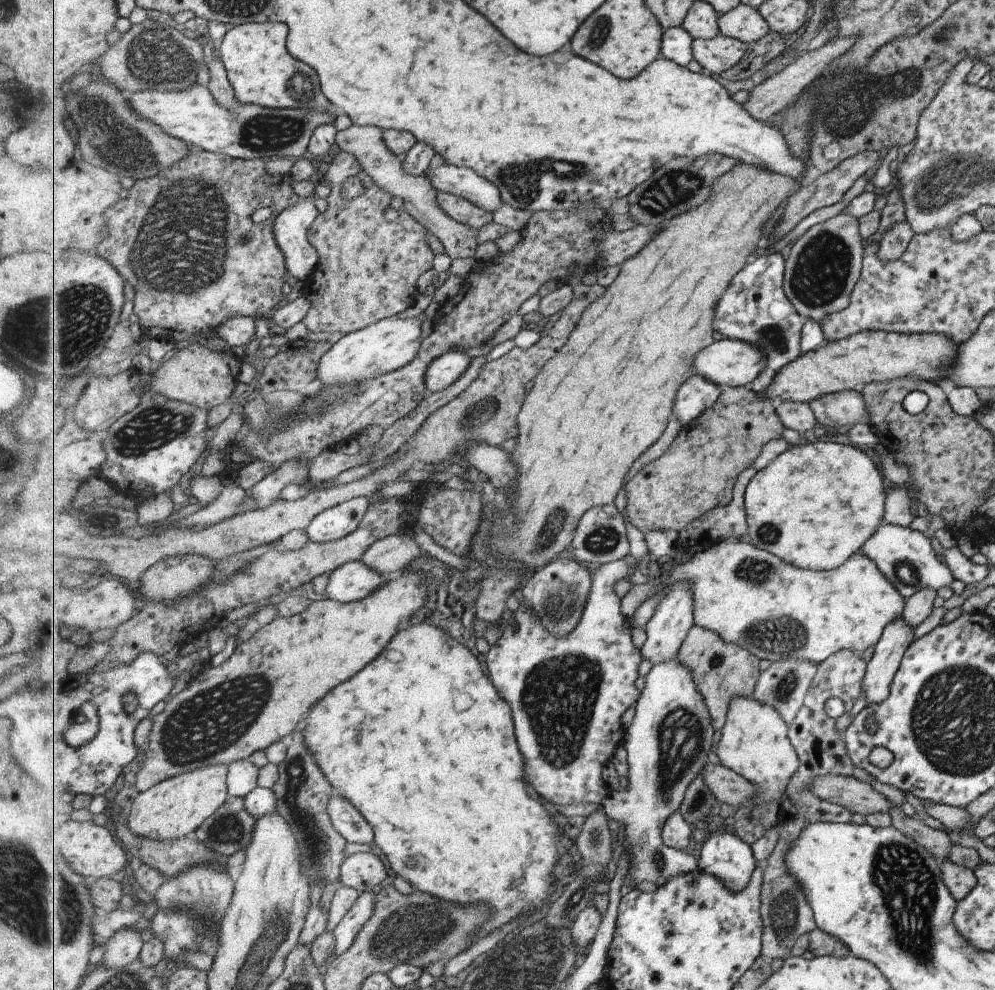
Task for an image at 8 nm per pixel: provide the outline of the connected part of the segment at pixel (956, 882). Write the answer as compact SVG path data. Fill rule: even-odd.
M948 858L940 861L939 874L955 901L963 900L976 883L976 875L971 869L953 864Z

